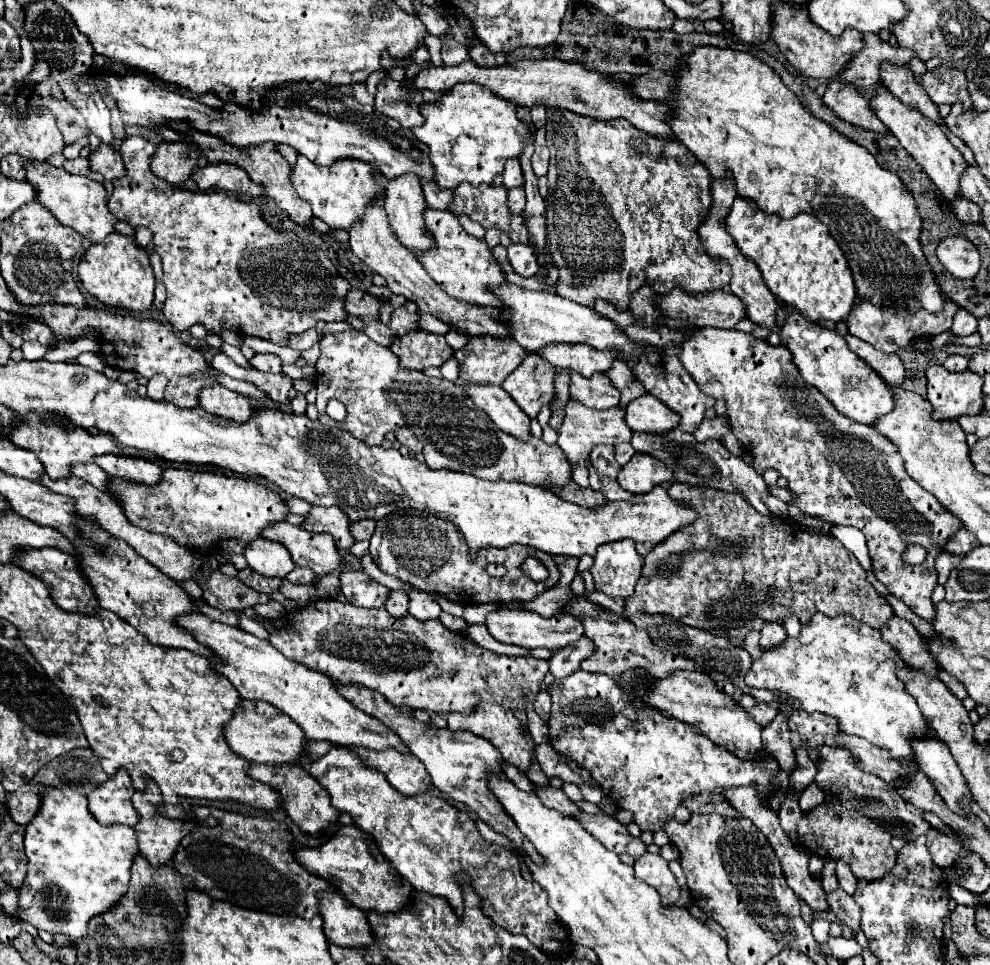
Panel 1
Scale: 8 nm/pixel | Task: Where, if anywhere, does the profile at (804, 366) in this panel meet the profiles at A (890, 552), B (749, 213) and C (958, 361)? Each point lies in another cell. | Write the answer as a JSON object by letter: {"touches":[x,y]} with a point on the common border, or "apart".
{"A":{"touches":[820,391]},"B":{"touches":[806,317]},"C":"apart"}

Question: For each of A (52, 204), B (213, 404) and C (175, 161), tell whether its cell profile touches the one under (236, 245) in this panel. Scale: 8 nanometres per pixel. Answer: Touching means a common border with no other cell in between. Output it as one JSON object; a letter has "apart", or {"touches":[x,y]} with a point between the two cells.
{"A":{"touches":[110,212]},"B":"apart","C":{"touches":[157,175]}}

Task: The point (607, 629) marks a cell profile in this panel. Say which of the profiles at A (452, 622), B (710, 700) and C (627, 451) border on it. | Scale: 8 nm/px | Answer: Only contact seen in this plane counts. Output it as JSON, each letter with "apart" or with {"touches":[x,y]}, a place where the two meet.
{"A":"apart","B":{"touches":[677,671]},"C":"apart"}

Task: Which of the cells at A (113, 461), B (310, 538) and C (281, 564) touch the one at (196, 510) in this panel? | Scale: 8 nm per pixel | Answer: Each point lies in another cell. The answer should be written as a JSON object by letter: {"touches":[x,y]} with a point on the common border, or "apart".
{"A":{"touches":[139,481]},"B":{"touches":[268,526]},"C":{"touches":[248,543]}}

